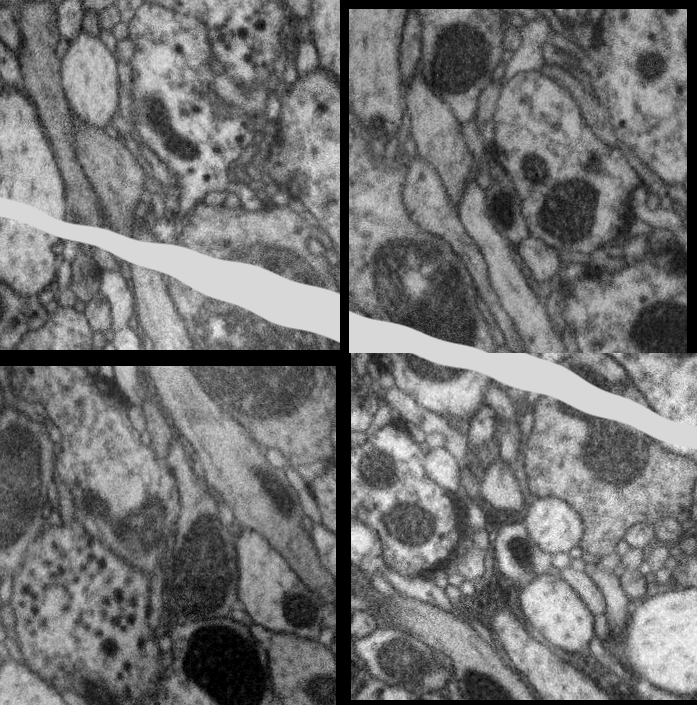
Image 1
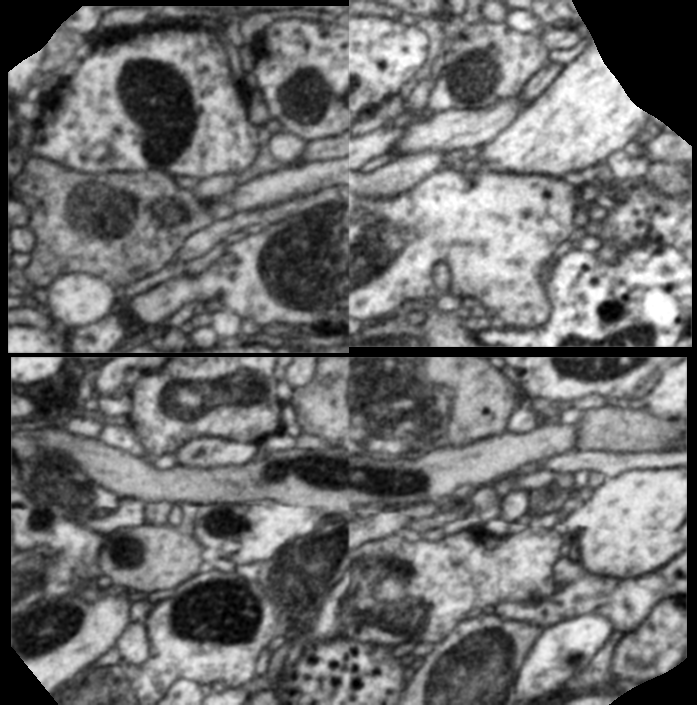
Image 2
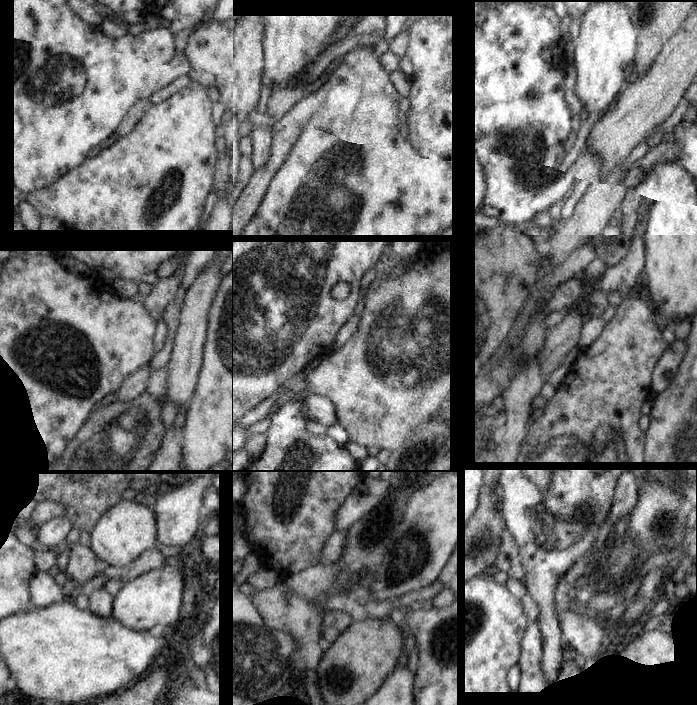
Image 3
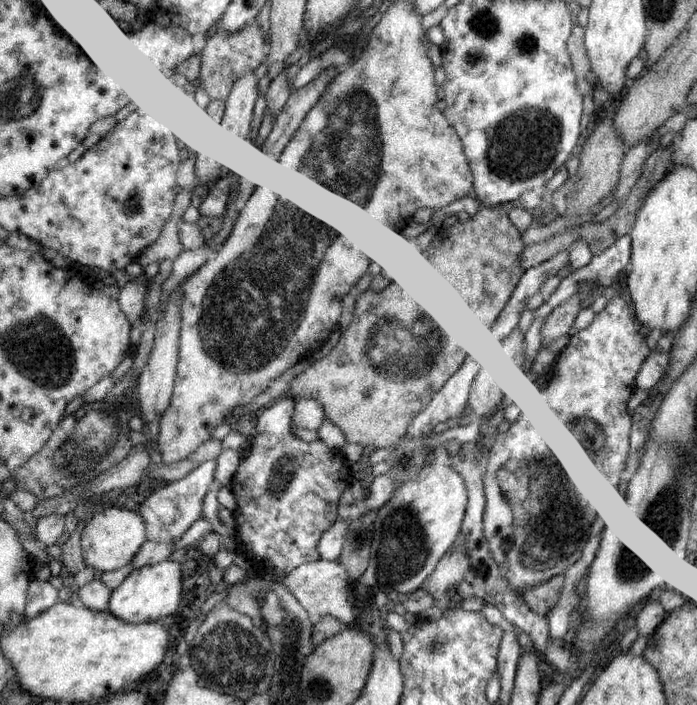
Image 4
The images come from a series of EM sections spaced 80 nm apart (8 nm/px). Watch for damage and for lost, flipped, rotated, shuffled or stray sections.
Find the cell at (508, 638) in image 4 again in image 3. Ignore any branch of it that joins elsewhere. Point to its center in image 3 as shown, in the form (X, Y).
(532, 680)

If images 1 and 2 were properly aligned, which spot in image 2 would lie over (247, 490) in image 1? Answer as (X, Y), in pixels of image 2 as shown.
(314, 487)

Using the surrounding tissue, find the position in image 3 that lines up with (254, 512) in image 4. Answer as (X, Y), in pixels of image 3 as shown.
(268, 507)

